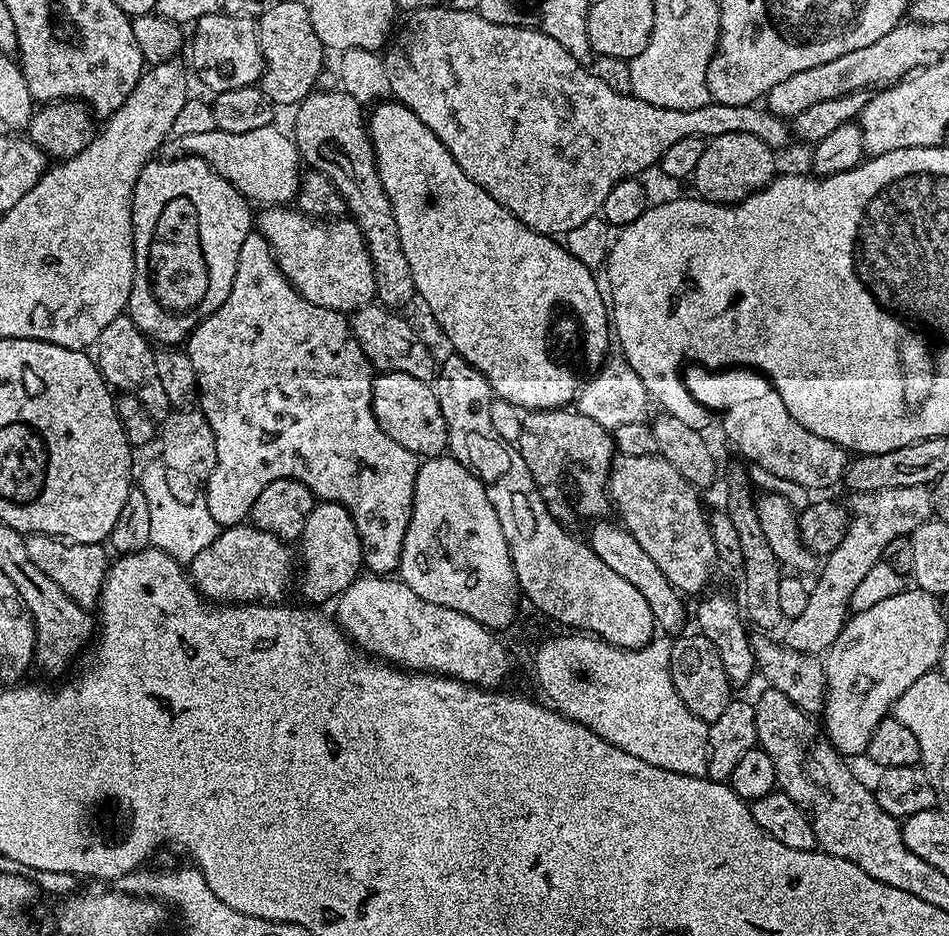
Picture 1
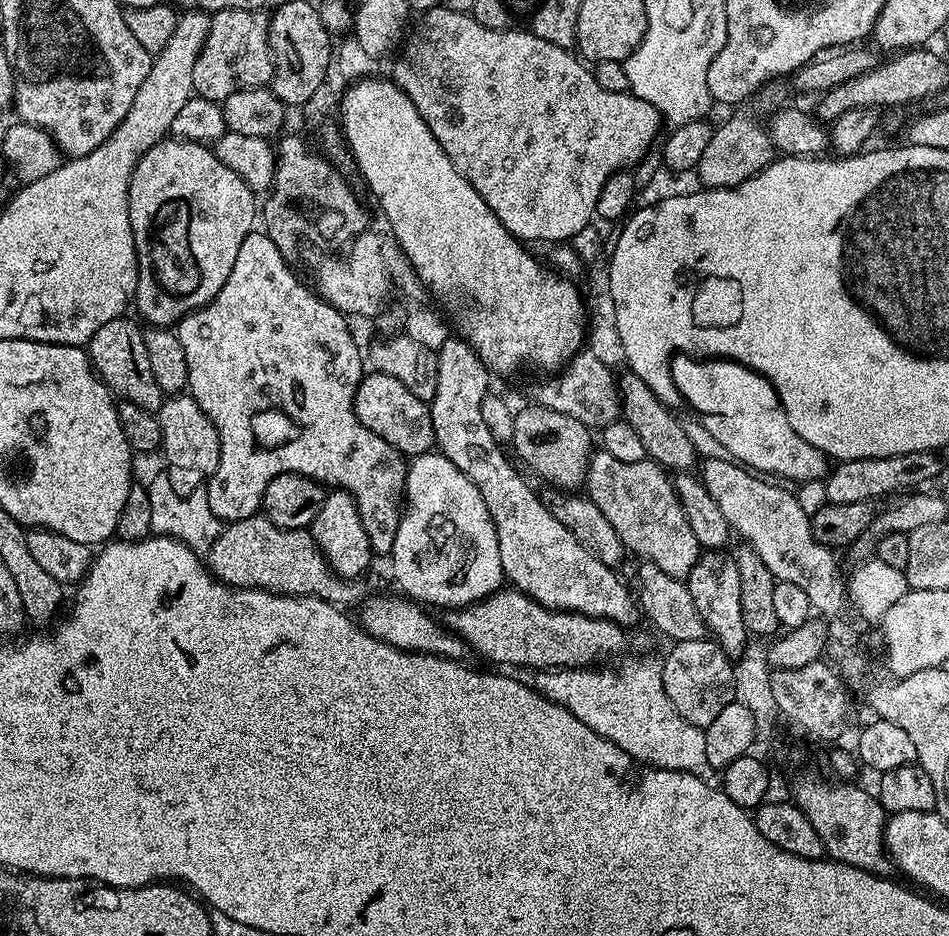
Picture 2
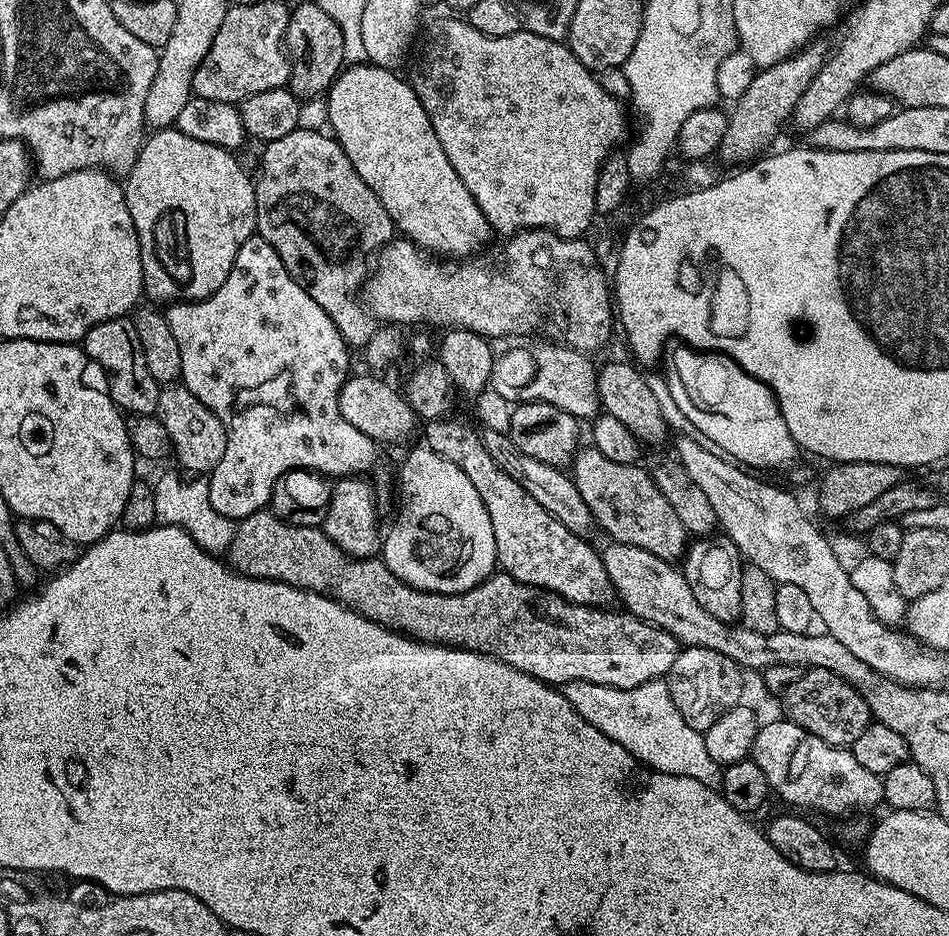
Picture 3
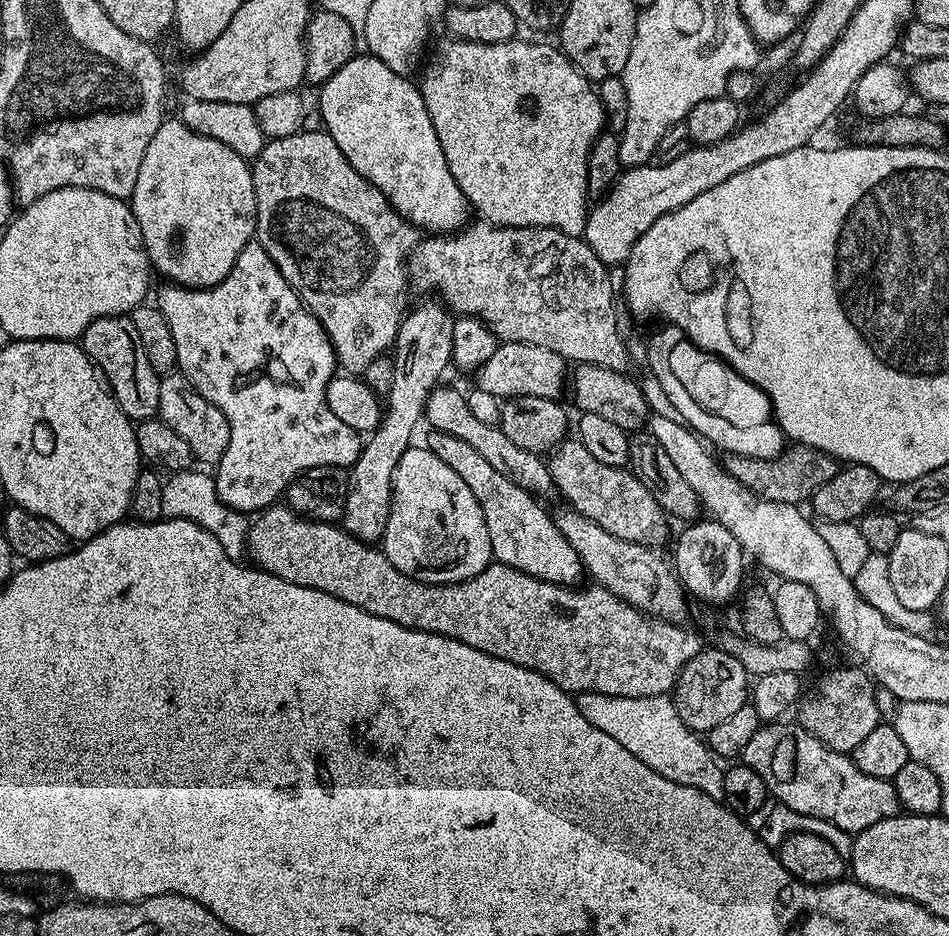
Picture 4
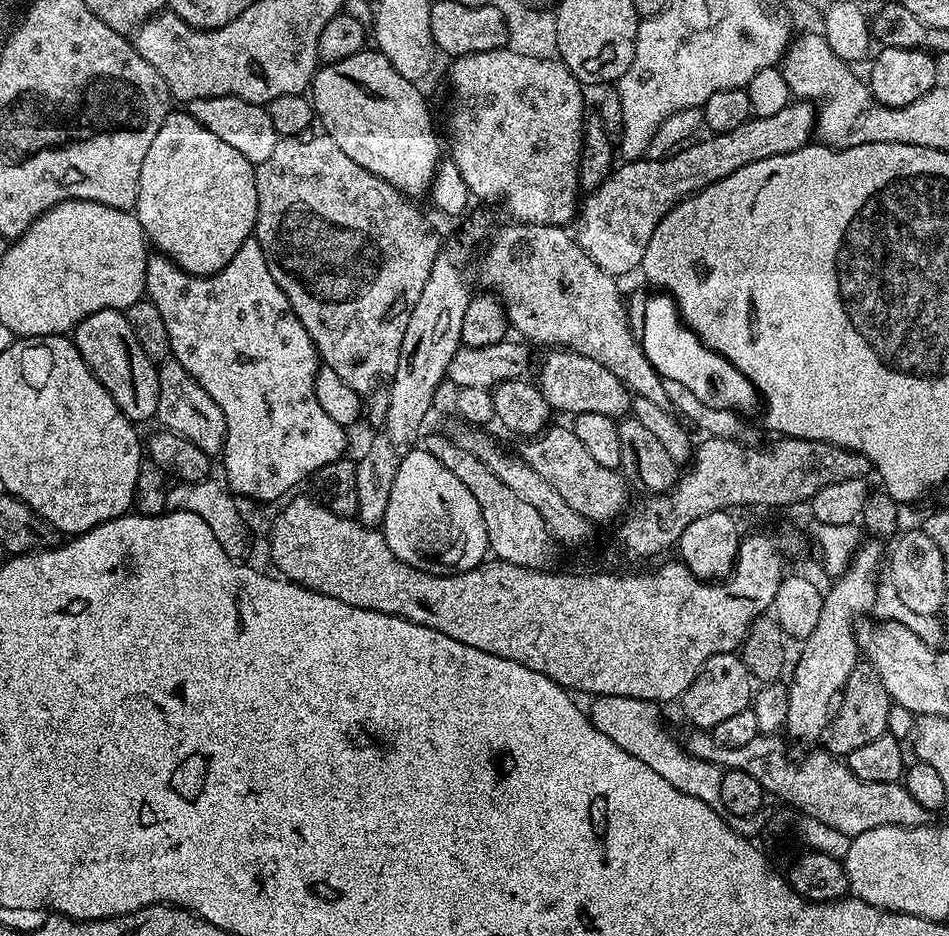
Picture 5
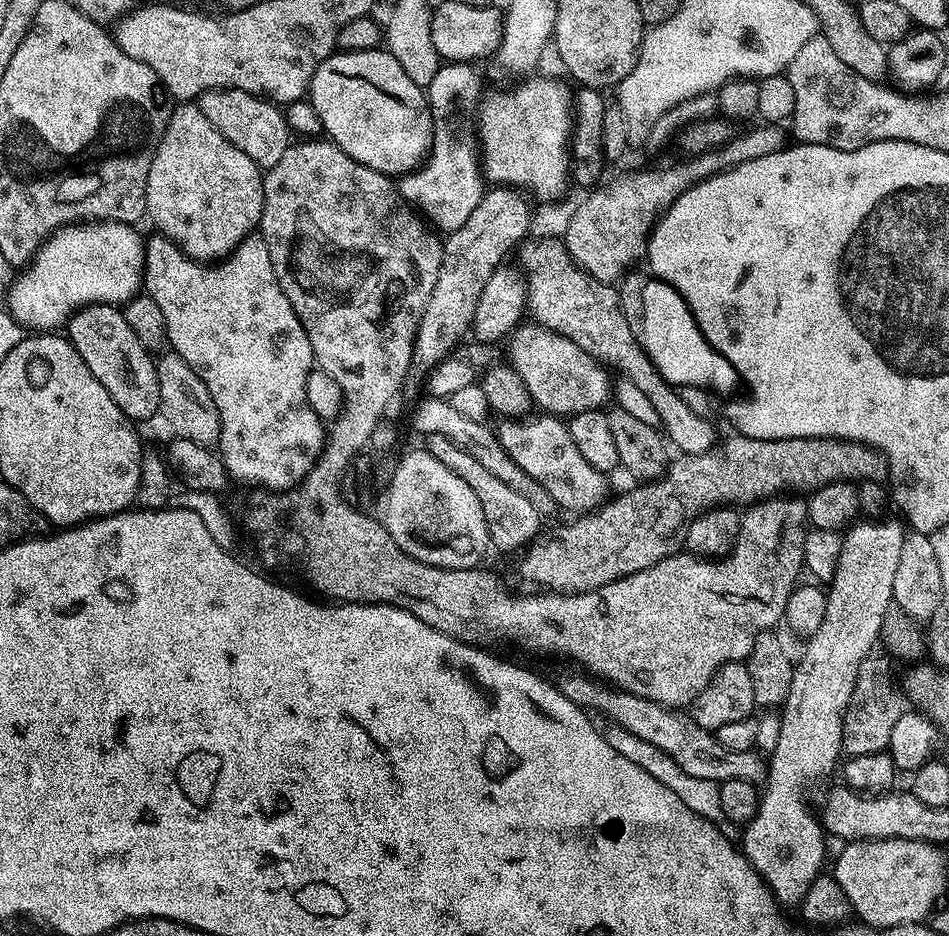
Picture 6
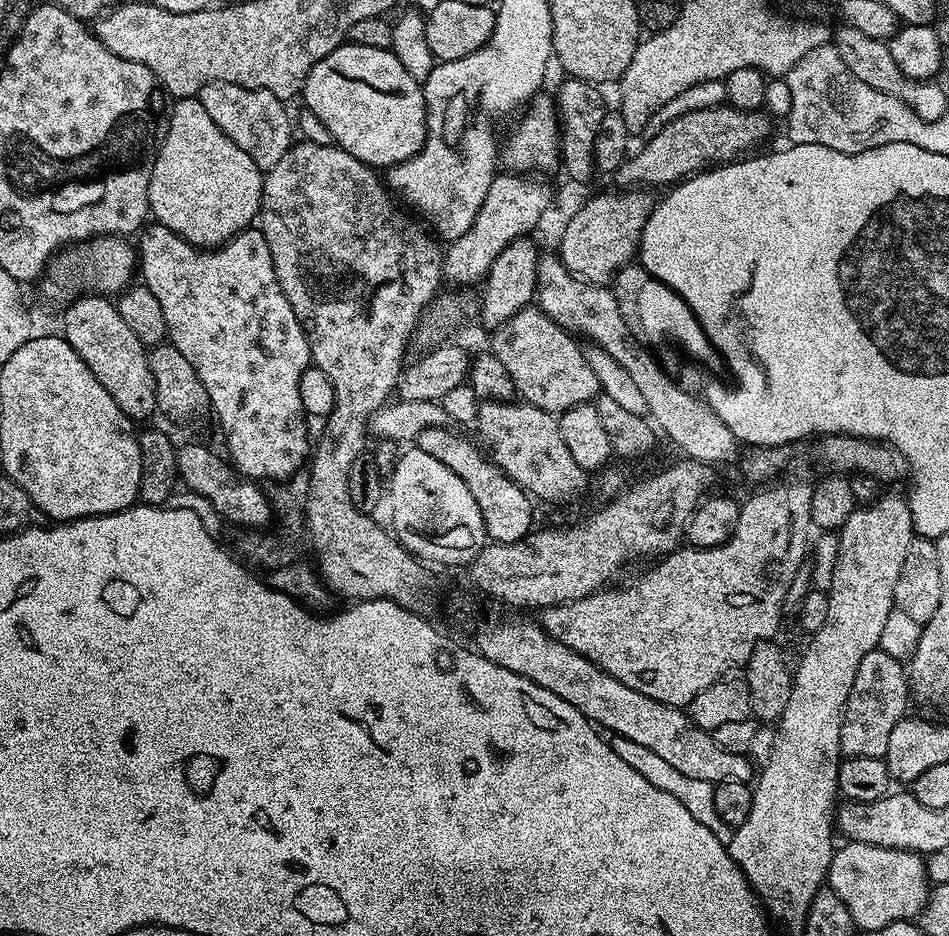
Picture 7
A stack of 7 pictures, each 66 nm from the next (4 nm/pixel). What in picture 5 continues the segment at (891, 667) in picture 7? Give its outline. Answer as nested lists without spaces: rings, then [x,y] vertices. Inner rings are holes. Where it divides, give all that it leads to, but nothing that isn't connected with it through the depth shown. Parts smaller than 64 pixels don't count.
[[[857,662],[854,670],[850,670],[850,678],[846,678],[844,691],[840,693],[838,703],[834,708],[834,719],[826,733],[827,751],[837,758],[847,758],[858,746],[866,746],[866,742],[874,742],[874,738],[888,732],[887,719],[889,717],[892,699],[886,694],[886,686],[882,686],[882,678],[878,678],[878,670],[867,662]]]

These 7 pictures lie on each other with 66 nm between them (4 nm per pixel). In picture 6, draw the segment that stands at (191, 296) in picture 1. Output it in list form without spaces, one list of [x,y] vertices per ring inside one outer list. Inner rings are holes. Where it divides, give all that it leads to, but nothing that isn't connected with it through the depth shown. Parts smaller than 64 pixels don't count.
[[[180,102],[172,109],[172,117],[168,120],[166,130],[162,134],[162,138],[156,143],[156,150],[152,154],[150,162],[150,174],[146,178],[146,213],[147,219],[156,223],[155,231],[161,236],[166,236],[178,244],[191,260],[201,262],[219,262],[232,255],[236,247],[245,240],[246,237],[253,235],[260,227],[260,219],[262,218],[262,206],[264,205],[264,177],[262,170],[250,158],[246,158],[246,154],[242,154],[242,150],[238,150],[238,146],[234,146],[230,142],[226,142],[226,138],[222,138],[222,134],[218,134],[218,130],[214,130],[214,126],[210,126],[206,114],[202,114],[202,110],[194,102]]]

